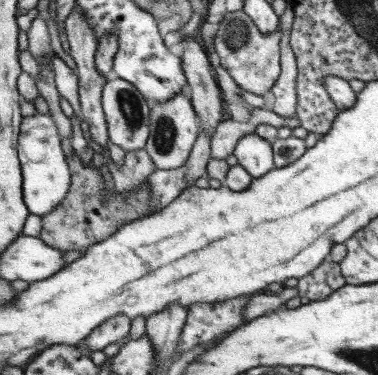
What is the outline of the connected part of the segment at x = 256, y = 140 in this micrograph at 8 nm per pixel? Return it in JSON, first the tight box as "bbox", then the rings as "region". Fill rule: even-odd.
{"bbox":[234,132,276,179],"region":[[[253,132],[243,136],[236,146],[234,155],[239,160],[238,164],[245,166],[255,179],[276,168],[272,142]]]}

